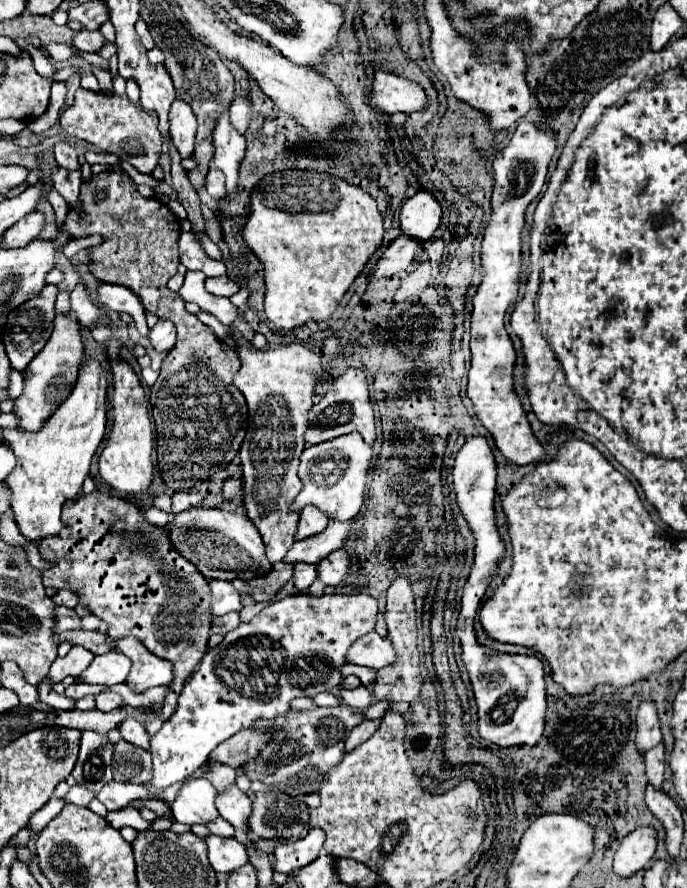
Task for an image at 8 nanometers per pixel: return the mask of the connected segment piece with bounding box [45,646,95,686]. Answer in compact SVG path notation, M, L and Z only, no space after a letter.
M73 646L65 658L59 658L59 656L55 658L55 662L51 664L45 680L51 682L51 686L55 686L65 676L75 676L77 678L91 664L93 658L95 656L89 650L85 650L83 646Z

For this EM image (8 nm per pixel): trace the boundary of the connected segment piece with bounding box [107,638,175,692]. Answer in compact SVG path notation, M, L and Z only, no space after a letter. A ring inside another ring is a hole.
M107 638L107 642L123 652L125 656L131 658L133 666L127 676L127 684L135 692L143 692L151 686L167 686L173 680L173 664L167 662L165 658L159 658L151 654L137 638L123 638L123 640L113 640Z

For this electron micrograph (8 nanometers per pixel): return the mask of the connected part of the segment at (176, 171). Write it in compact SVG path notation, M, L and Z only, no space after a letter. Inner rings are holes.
M169 142L169 156L171 156L171 176L173 176L173 188L179 196L179 202L184 206L191 224L193 224L193 232L199 240L201 234L205 234L205 220L203 220L203 214L201 214L201 202L199 202L199 196L195 192L195 188L191 186L189 182L189 174L187 170L181 166L181 160L179 158L179 152L175 150L173 142Z

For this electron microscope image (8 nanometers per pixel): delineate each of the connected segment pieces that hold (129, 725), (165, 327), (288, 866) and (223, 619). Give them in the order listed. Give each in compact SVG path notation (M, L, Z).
M127 718L127 722L123 722L123 726L119 726L121 730L121 738L139 746L139 748L145 748L147 750L147 742L149 742L149 734L147 730L143 728L143 724L135 718Z
M159 320L149 332L149 340L157 352L169 352L177 342L175 326L169 320Z
M319 828L309 830L309 834L297 842L283 842L275 848L275 870L277 872L293 872L309 862L313 862L325 842L325 834Z
M231 612L231 614L217 616L217 618L211 622L211 634L227 634L227 632L231 632L233 628L237 628L239 624L241 624L239 612Z

